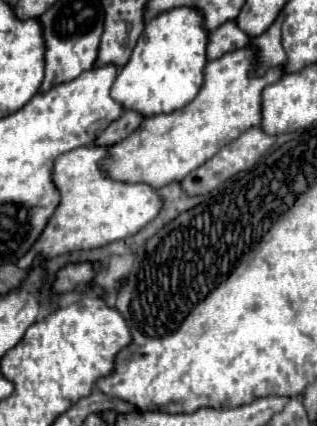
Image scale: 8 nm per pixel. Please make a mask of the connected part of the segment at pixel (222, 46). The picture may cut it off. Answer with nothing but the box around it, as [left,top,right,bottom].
[207,20,251,60]

